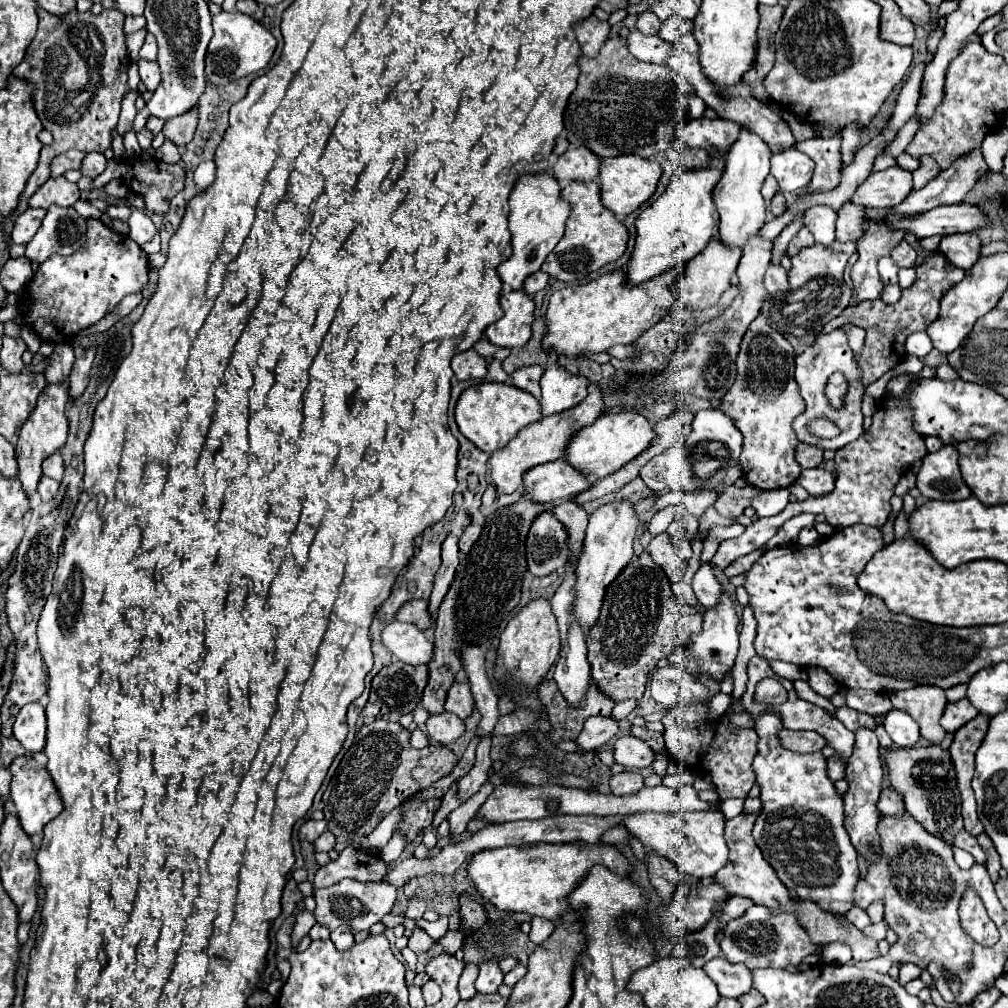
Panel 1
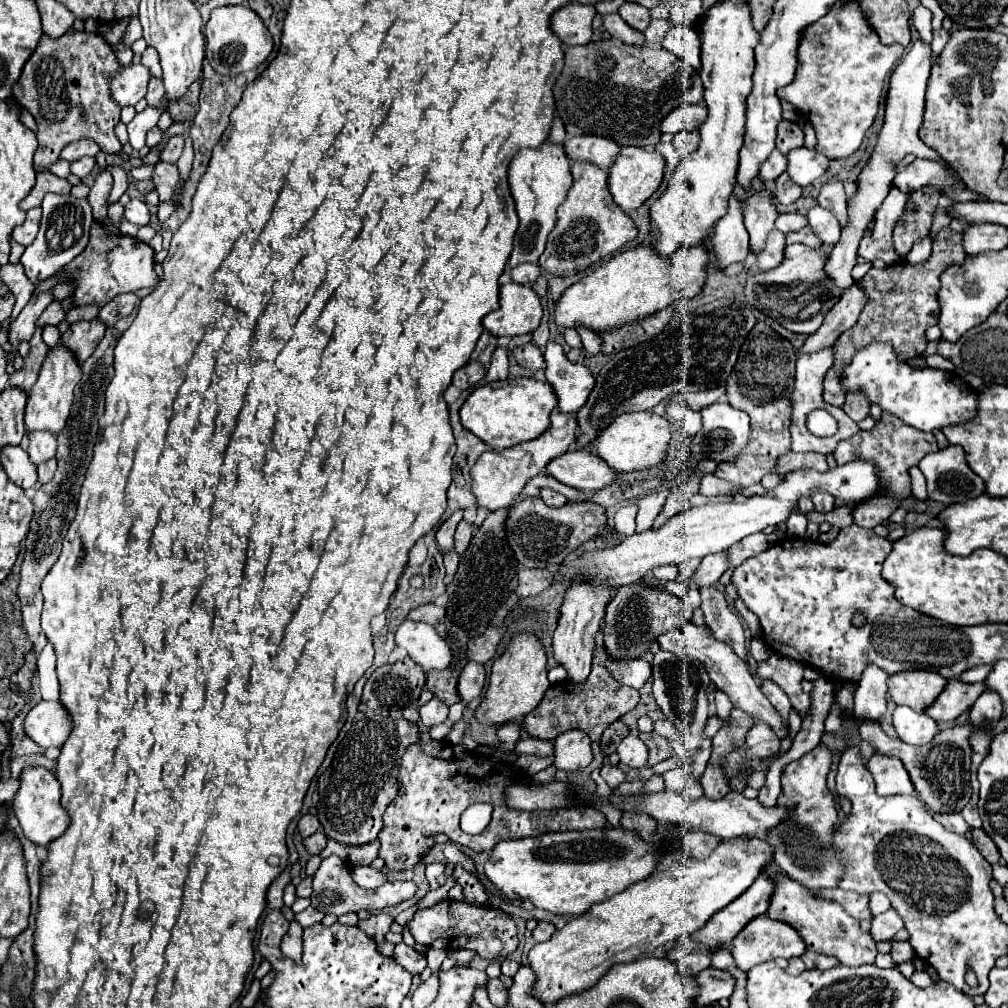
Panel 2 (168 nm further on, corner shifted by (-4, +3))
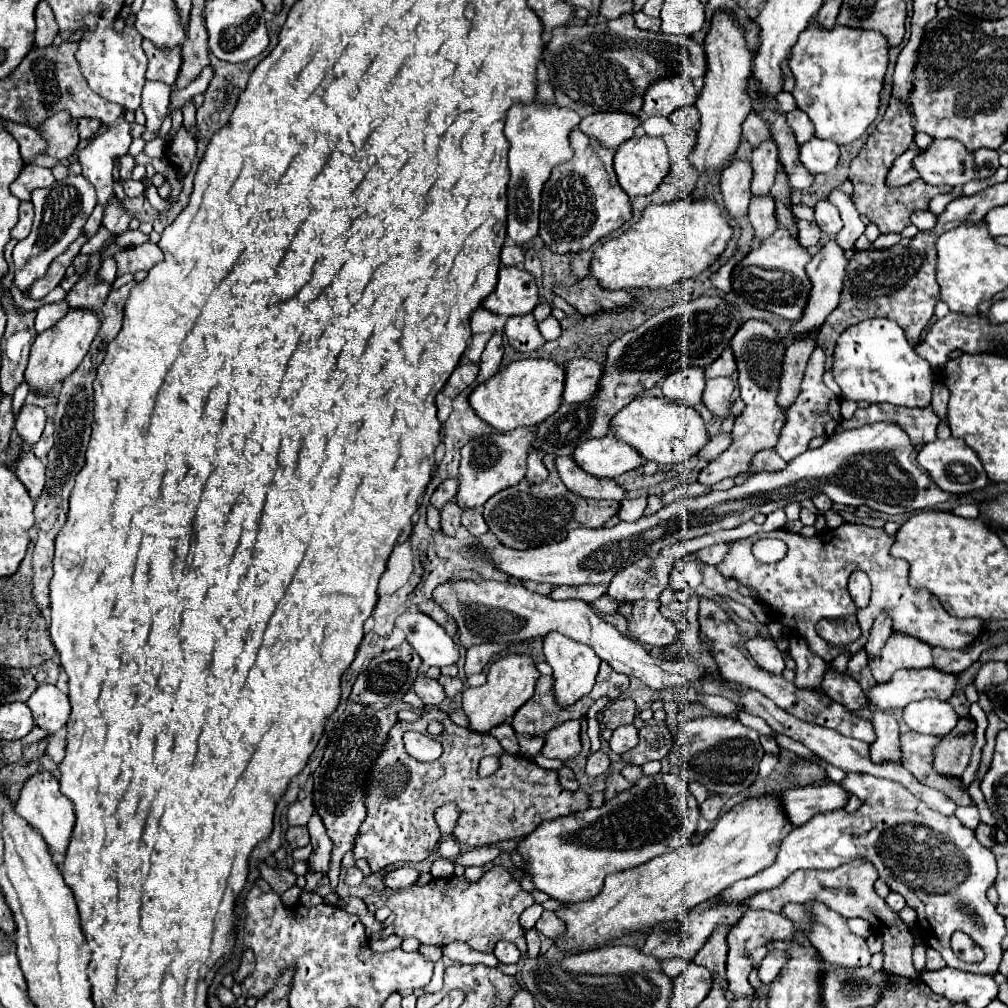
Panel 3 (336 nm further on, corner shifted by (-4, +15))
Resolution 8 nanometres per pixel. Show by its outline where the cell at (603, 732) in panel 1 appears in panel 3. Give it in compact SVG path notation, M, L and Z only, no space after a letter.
M569 720L563 722L561 726L553 728L545 736L545 746L543 746L543 756L547 758L559 758L559 760L569 760L575 758L581 752L581 740L579 740L579 722Z

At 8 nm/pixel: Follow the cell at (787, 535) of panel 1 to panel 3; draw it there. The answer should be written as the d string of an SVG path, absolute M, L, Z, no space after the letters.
M725 542L725 544L715 544L715 546L707 546L707 548L699 550L697 554L701 556L701 560L705 560L705 564L717 566L717 564L727 556L727 552L729 552L729 542Z

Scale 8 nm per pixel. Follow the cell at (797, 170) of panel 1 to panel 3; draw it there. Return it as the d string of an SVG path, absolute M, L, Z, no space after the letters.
M811 138L809 142L805 142L801 146L799 160L813 174L831 172L837 166L837 160L839 160L839 146L829 142L829 140Z

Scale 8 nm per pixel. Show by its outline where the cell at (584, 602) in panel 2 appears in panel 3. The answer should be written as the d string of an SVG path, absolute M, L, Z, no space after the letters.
M549 632L545 636L545 642L543 642L543 652L545 652L545 660L549 662L549 666L553 668L553 678L555 678L555 690L557 690L557 700L563 704L563 706L569 706L569 704L575 704L581 696L589 694L593 684L595 684L595 676L597 676L597 670L599 670L599 656L585 644L581 642L575 642L563 634L557 634L557 632Z

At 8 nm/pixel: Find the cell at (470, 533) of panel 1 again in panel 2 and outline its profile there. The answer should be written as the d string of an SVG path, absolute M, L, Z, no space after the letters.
M461 520L459 526L457 526L457 530L455 530L455 552L457 554L463 554L467 550L471 534L473 534L473 526L467 524L465 520Z

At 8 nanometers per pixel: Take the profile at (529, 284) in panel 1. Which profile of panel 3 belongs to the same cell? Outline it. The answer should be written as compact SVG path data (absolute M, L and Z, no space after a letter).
M515 244L503 246L503 250L501 250L501 264L503 266L523 268L523 262L525 262L525 252L523 252L521 246L515 246Z

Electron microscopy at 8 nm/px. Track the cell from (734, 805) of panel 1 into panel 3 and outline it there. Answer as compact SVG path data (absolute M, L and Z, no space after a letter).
M763 756L763 760L761 760L761 764L759 764L759 774L757 774L757 778L761 780L761 778L765 778L765 776L769 776L769 774L773 772L773 768L775 768L775 764L777 764L777 756Z

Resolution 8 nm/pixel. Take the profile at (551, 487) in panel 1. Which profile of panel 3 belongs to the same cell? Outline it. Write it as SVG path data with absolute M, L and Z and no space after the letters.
M611 434L581 442L571 458L579 468L597 478L615 478L643 464L641 456L637 456L629 444L613 440Z

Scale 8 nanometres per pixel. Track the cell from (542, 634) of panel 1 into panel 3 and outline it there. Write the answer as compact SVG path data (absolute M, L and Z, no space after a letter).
M509 654L493 662L487 674L487 684L479 688L467 688L463 692L463 710L469 718L471 730L487 734L493 726L509 722L513 714L535 694L539 676L541 674L535 668L535 662L527 654Z

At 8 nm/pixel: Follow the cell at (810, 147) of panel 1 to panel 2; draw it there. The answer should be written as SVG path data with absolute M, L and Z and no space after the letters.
M829 178L819 194L819 206L827 208L829 212L835 214L841 226L847 224L847 196L843 192L843 184L837 178Z

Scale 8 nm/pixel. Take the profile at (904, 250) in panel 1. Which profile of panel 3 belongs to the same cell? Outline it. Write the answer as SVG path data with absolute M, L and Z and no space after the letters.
M891 98L887 112L881 120L881 124L875 128L875 132L867 138L867 144L863 146L861 154L857 158L853 158L851 162L851 170L849 170L849 180L853 182L855 190L853 190L853 202L857 206L857 210L867 216L873 224L879 226L879 230L883 234L901 234L911 222L911 214L919 212L919 210L927 210L929 202L941 194L941 192L951 192L951 188L933 188L929 184L925 184L923 180L915 180L907 186L901 188L889 188L885 186L885 176L887 170L893 165L893 160L899 158L905 150L913 143L913 116L911 112L905 112L905 108L901 108L901 104L897 104L897 100Z

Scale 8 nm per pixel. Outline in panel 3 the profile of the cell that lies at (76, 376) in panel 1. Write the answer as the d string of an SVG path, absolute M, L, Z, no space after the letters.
M95 252L89 258L89 272L85 276L81 276L81 280L65 296L69 308L87 308L87 310L93 310L97 314L101 312L101 308L105 306L105 300L111 292L111 286L97 280L99 266L101 266L99 252Z

